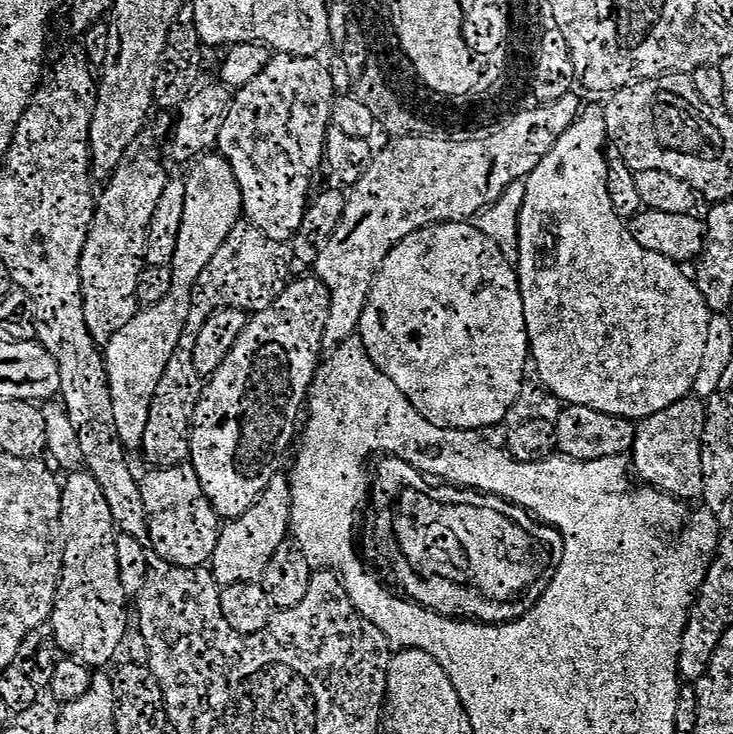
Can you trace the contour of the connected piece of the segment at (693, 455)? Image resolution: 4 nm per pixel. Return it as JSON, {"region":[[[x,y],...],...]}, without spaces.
{"region":[[[682,402],[674,403],[666,411],[647,416],[636,426],[632,444],[634,462],[647,483],[677,498],[687,497],[690,488],[699,489],[702,484],[702,460],[700,434],[705,422],[705,411],[682,410]]]}

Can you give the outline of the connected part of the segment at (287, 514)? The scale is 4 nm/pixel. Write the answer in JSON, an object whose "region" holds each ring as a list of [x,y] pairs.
{"region":[[[278,470],[265,481],[262,494],[242,515],[229,519],[220,529],[212,551],[210,571],[220,586],[259,581],[268,571],[268,563],[290,536],[292,523],[292,485],[287,473]]]}

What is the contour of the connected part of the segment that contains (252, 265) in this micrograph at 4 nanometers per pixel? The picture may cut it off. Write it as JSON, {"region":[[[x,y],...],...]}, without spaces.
{"region":[[[251,226],[232,228],[222,246],[218,246],[214,258],[208,263],[206,283],[203,285],[205,294],[216,296],[217,305],[240,308],[247,314],[259,312],[275,297],[281,283],[280,256],[276,250],[278,244],[268,238],[262,230]]]}

